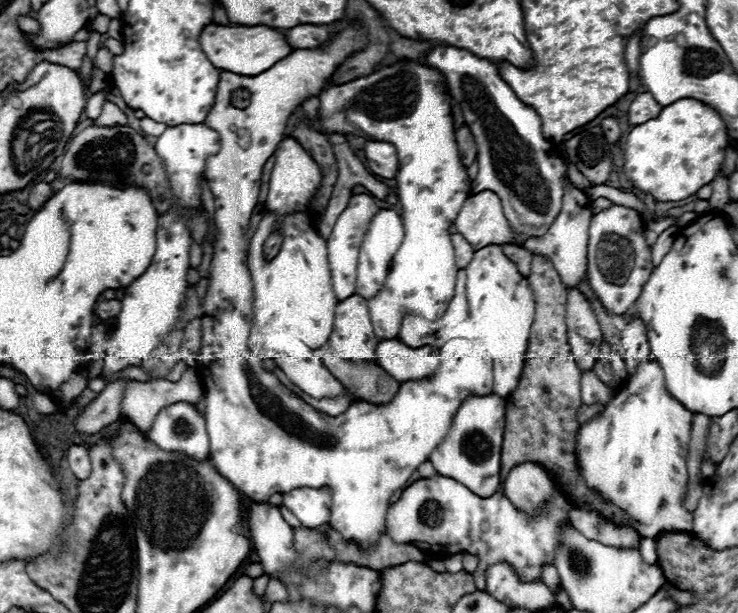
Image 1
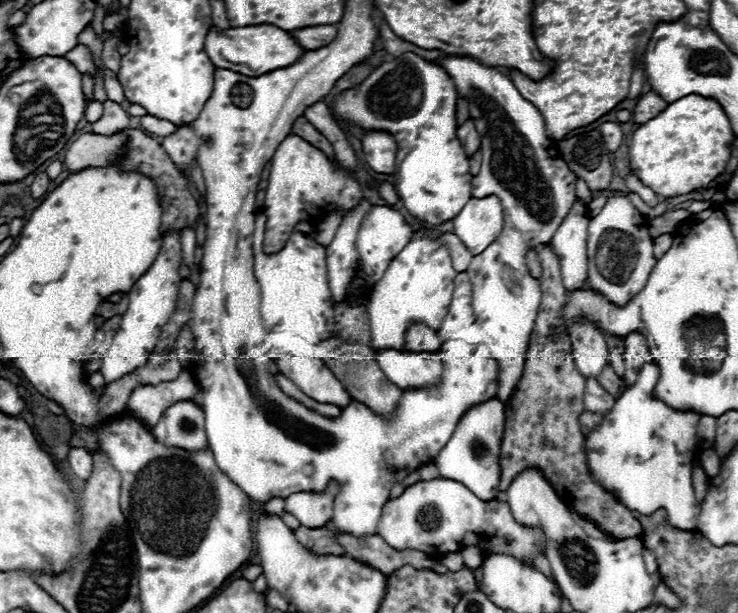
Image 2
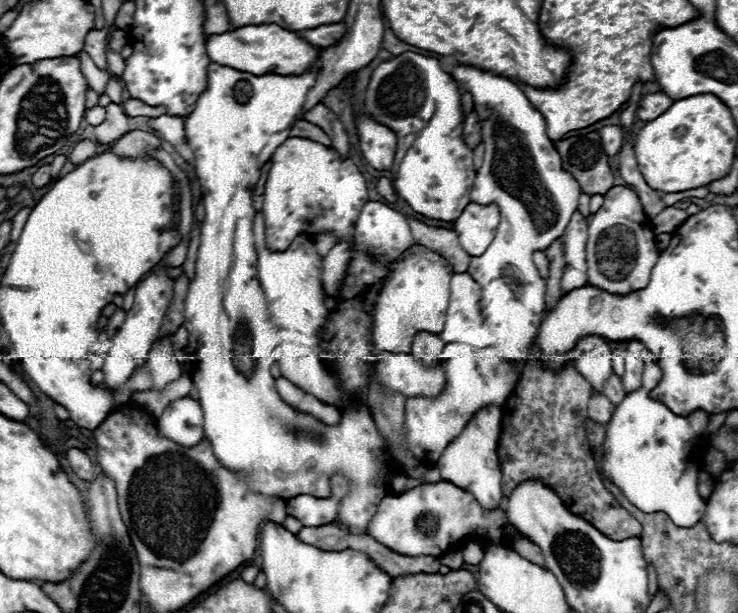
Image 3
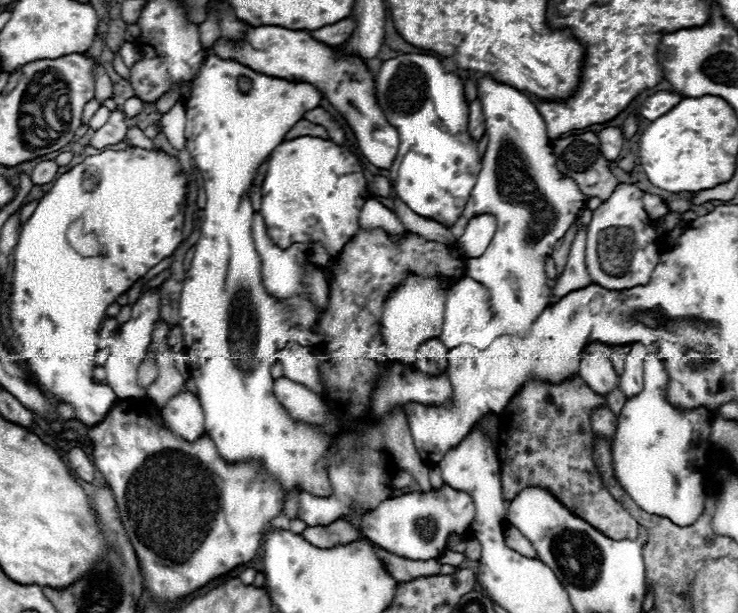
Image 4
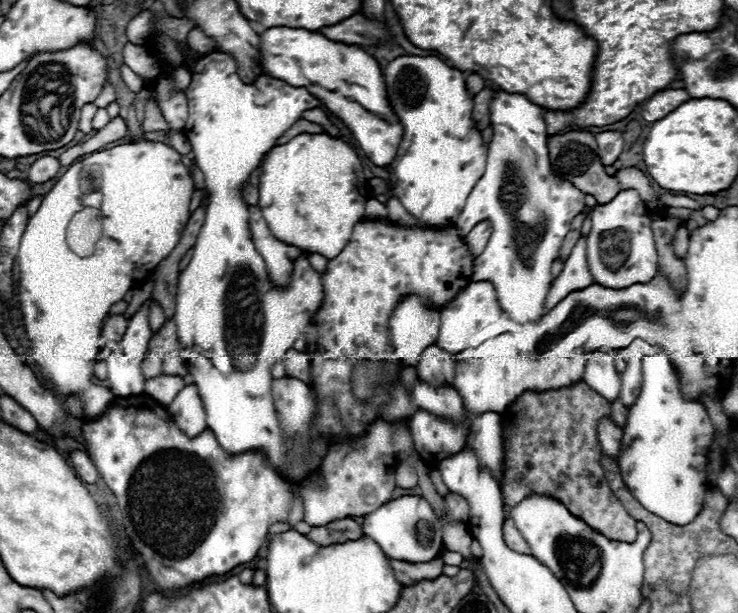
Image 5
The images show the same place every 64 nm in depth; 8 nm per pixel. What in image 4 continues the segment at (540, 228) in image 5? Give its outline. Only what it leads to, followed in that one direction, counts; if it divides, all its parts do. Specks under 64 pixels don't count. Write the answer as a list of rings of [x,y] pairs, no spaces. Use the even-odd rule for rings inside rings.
[[[478,76],[476,88],[486,122],[488,148],[466,210],[450,230],[460,236],[470,216],[482,212],[496,216],[498,226],[490,246],[482,256],[468,258],[466,274],[490,292],[490,310],[494,320],[504,328],[504,336],[526,336],[550,302],[550,286],[542,260],[572,226],[584,204],[584,194],[572,178],[556,168],[556,154],[546,134],[546,122],[528,94],[490,76]]]

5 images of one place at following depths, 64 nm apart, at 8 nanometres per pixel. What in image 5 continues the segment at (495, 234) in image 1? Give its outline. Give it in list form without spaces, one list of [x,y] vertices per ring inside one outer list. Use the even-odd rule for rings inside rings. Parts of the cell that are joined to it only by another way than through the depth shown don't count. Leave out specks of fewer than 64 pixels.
[[[482,220],[464,236],[464,242],[466,242],[468,250],[472,252],[472,256],[480,256],[482,254],[482,250],[486,248],[492,232],[494,232],[492,224],[488,220]]]

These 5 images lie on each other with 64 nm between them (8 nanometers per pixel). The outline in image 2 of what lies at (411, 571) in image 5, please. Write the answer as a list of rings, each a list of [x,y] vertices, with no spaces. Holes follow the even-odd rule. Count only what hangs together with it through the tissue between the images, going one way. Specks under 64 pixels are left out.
[[[336,534],[336,542],[344,548],[344,556],[352,556],[376,570],[380,570],[382,574],[392,574],[394,570],[398,570],[400,566],[404,564],[412,564],[414,568],[432,568],[434,566],[434,560],[430,556],[426,556],[424,552],[418,552],[418,550],[396,550],[392,546],[388,546],[380,536],[374,536],[374,538],[354,538],[350,534]]]

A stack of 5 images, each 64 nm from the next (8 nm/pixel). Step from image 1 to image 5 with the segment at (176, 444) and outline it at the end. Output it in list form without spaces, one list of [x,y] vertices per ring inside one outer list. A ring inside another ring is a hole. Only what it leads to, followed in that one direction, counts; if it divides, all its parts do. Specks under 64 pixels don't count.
[[[194,384],[184,386],[178,392],[178,398],[174,398],[174,402],[170,402],[170,406],[166,406],[166,410],[168,410],[170,418],[174,420],[174,424],[188,438],[194,438],[206,430],[204,406],[202,406],[198,388]]]

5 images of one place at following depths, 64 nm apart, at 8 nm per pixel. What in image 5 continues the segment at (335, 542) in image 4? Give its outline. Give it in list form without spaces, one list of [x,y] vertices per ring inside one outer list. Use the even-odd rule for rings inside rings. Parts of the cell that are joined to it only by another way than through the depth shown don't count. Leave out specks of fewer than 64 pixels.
[[[342,518],[334,520],[326,526],[314,526],[308,534],[308,540],[320,544],[320,546],[330,546],[330,544],[344,544],[348,540],[358,540],[362,538],[362,526],[354,522],[352,518]]]

